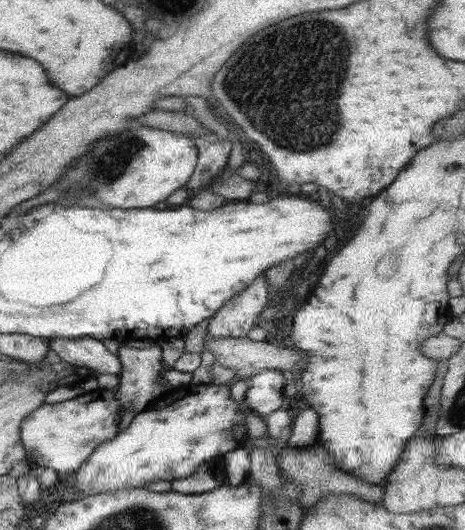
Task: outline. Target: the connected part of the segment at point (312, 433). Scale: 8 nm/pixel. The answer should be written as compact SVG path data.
M303 409L294 419L292 430L285 436L288 447L304 449L318 443L318 414L313 409Z

